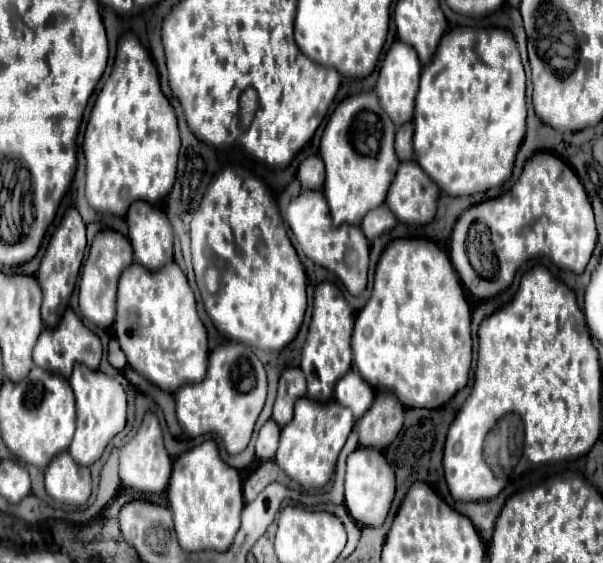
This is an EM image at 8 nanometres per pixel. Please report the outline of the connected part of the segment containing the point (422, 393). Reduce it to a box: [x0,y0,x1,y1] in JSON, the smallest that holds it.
[352,239,472,407]

